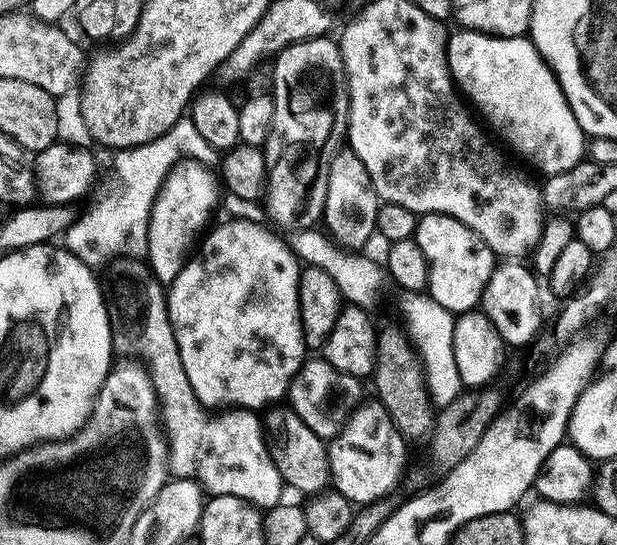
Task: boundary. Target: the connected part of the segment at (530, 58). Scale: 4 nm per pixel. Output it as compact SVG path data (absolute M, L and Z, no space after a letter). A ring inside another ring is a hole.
M463 28L457 31L445 41L445 62L453 83L466 98L470 98L469 103L474 108L476 106L491 128L520 152L524 159L538 168L542 175L560 174L575 167L583 157L580 153L580 144L586 140L586 135L577 124L576 117L557 84L556 75L537 52L531 39L525 35L500 38Z

